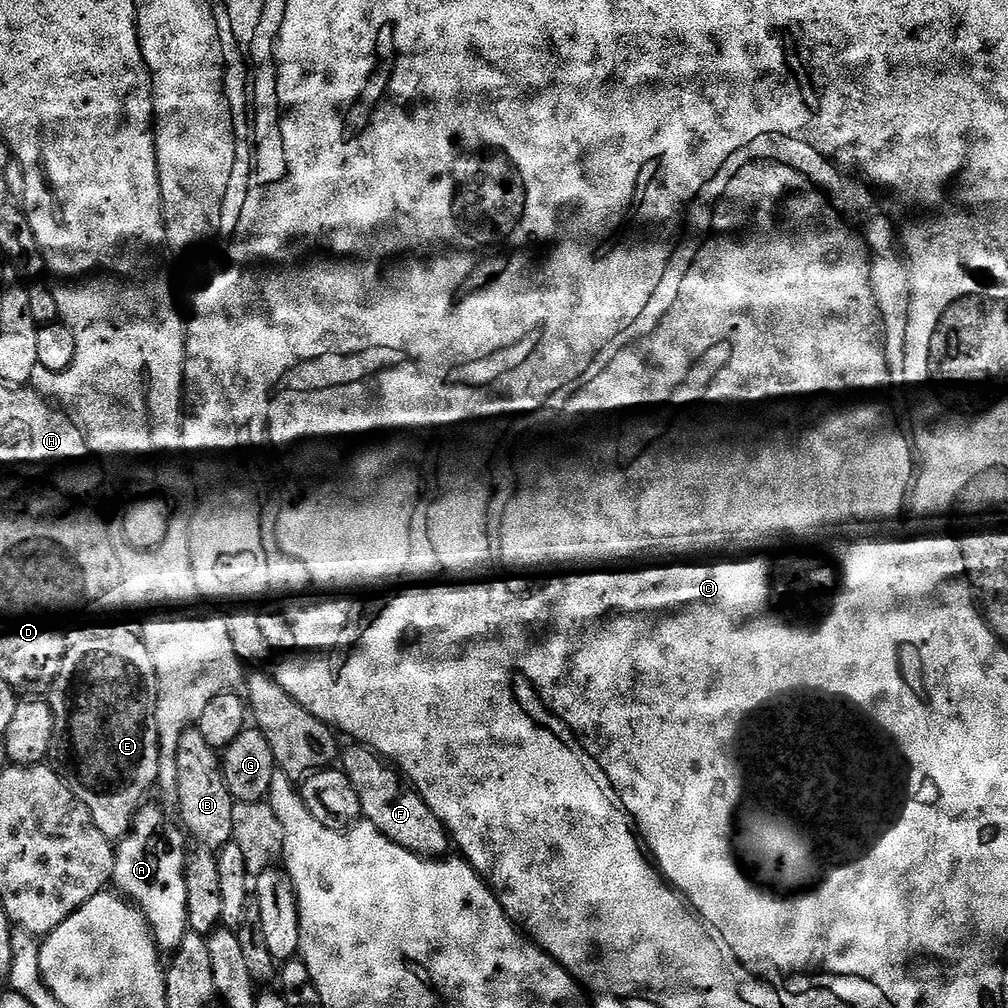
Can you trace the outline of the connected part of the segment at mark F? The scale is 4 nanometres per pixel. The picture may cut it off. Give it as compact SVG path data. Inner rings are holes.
M348 746L352 748L343 749L342 752L342 764L344 760L344 776L343 779L347 783L351 784L354 794L358 794L358 802L362 802L362 817L367 823L374 825L380 833L386 837L390 842L394 842L407 852L413 852L416 856L422 856L425 858L444 858L449 855L448 848L450 849L450 833L440 819L434 814L434 810L430 810L430 806L426 806L426 802L423 798L416 793L416 789L412 787L411 784L407 783L403 776L400 775L399 771L391 763L385 762L381 757L373 754L369 749L363 746Z

